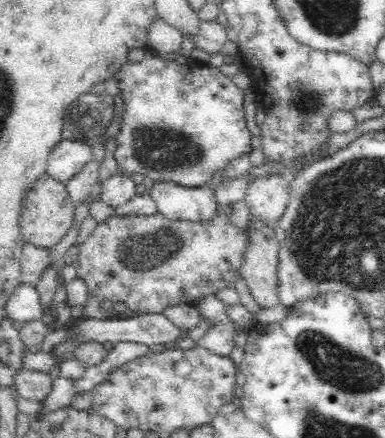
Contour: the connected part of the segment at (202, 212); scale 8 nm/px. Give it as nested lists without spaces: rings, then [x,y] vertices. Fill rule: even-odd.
[[[167,182],[154,183],[149,191],[159,213],[170,220],[185,220],[193,224],[209,224],[217,215],[221,205],[215,188],[203,184],[201,187],[186,188]]]

